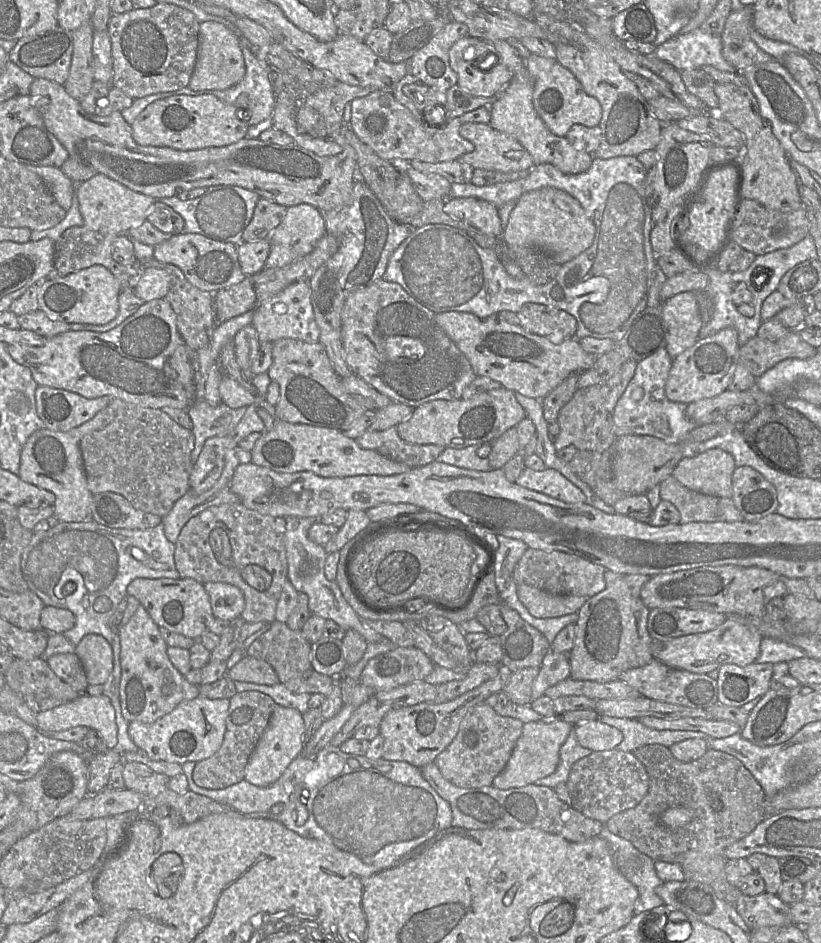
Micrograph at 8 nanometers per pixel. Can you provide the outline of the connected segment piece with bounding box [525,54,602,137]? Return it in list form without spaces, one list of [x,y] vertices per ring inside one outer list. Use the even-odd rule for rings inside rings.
[[[533,54],[525,62],[534,83],[533,107],[550,132],[558,137],[565,137],[573,125],[590,128],[599,126],[602,119],[600,103],[584,91],[580,82],[568,69],[560,65],[556,59]]]

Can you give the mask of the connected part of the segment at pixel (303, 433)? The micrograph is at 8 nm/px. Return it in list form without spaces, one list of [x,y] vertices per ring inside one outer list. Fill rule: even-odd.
[[[264,400],[263,408],[274,417],[275,423],[270,431],[261,433],[261,437],[250,451],[253,464],[280,473],[310,471],[326,478],[357,475],[392,476],[411,469],[374,450],[361,448],[354,439],[348,438],[336,429],[282,421],[276,418],[274,407]]]

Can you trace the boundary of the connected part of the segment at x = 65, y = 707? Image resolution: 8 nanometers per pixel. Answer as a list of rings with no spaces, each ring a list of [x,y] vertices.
[[[103,694],[96,696],[78,696],[74,700],[60,706],[36,713],[36,720],[36,728],[44,734],[51,734],[76,726],[86,726],[89,729],[97,731],[109,749],[114,748],[117,744],[115,712],[110,699]]]

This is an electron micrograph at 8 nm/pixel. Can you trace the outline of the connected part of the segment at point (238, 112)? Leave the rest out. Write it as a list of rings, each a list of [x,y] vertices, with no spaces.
[[[212,94],[172,95],[150,103],[131,124],[132,137],[141,146],[169,147],[188,151],[233,144],[246,136],[250,112],[221,101]]]

